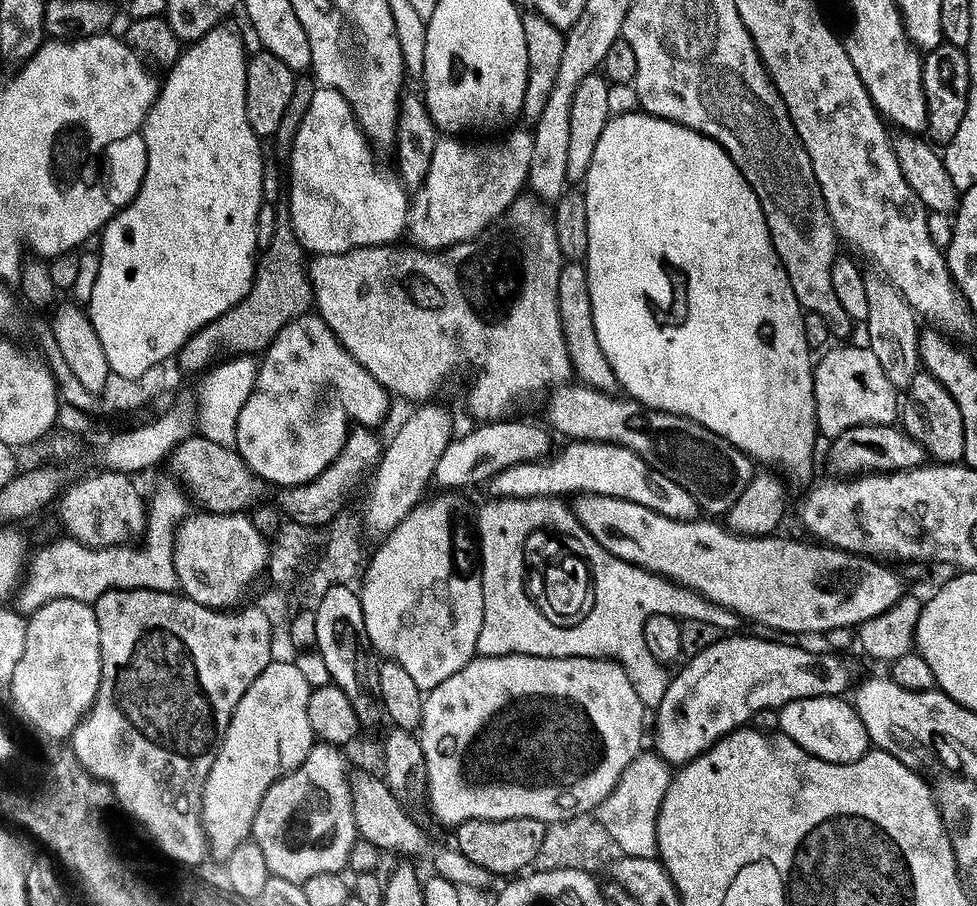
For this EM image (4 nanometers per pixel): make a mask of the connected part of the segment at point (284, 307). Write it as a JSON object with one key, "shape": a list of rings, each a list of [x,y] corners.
{"shape":[[[277,201],[275,212],[274,238],[271,239],[270,246],[259,253],[252,288],[246,298],[242,298],[242,302],[227,308],[223,316],[192,333],[192,337],[182,345],[178,359],[184,374],[200,371],[203,373],[217,359],[215,356],[219,354],[220,348],[225,348],[228,354],[265,353],[284,326],[292,321],[299,321],[313,307],[306,249],[296,236],[287,201]]]}

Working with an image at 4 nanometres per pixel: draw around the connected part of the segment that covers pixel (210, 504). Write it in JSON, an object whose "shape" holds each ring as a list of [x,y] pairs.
{"shape":[[[193,434],[176,448],[168,457],[173,474],[191,496],[209,512],[235,515],[255,507],[265,496],[268,486],[260,477],[253,475],[244,464],[238,452],[210,442],[204,436]]]}

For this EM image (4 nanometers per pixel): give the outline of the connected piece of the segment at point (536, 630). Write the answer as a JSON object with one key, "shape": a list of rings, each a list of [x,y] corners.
{"shape":[[[529,497],[523,501],[489,499],[480,510],[478,516],[478,534],[480,536],[480,569],[478,575],[482,586],[482,602],[484,603],[484,621],[482,630],[478,634],[477,653],[481,656],[509,656],[510,654],[526,654],[527,656],[557,656],[566,657],[594,657],[596,659],[613,659],[627,670],[631,685],[637,691],[639,700],[646,708],[655,708],[660,704],[668,689],[670,679],[669,669],[654,658],[646,647],[644,626],[646,618],[654,614],[670,614],[679,620],[704,620],[720,625],[727,629],[731,622],[738,622],[739,616],[730,608],[718,606],[700,593],[680,585],[667,577],[646,571],[638,567],[636,572],[596,572],[599,583],[596,597],[596,612],[580,624],[580,628],[572,628],[568,632],[560,632],[552,628],[545,620],[540,620],[532,608],[528,608],[525,599],[525,586],[520,580],[520,547],[529,529],[537,526],[554,526],[556,529],[577,528],[579,522],[576,513],[563,501],[555,497]]]}

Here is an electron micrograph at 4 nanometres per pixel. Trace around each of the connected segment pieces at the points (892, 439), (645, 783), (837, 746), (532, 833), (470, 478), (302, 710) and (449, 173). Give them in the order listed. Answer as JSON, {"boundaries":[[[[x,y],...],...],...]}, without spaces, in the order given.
{"boundaries":[[[[859,424],[831,441],[828,448],[828,464],[840,478],[855,478],[873,472],[905,472],[907,468],[918,468],[925,463],[924,447],[903,427],[896,424]]],[[[643,751],[631,760],[619,776],[614,790],[594,810],[594,818],[604,826],[617,849],[628,857],[654,858],[657,855],[657,814],[664,801],[665,790],[671,784],[672,770],[657,753],[649,752]]],[[[815,696],[791,700],[779,709],[779,731],[798,745],[803,752],[822,758],[831,764],[849,764],[869,751],[870,741],[855,708],[838,696]]],[[[506,818],[505,820],[467,820],[455,825],[454,847],[474,866],[482,866],[495,877],[512,878],[531,869],[535,855],[541,849],[545,824],[534,818]]],[[[512,419],[480,422],[475,425],[477,428],[473,432],[468,432],[465,436],[457,435],[448,443],[446,450],[442,450],[442,458],[438,458],[435,483],[440,483],[444,488],[468,488],[483,480],[484,483],[491,481],[492,477],[510,466],[543,460],[553,451],[553,433],[543,423],[540,425],[532,420]]],[[[274,661],[262,670],[262,674],[258,674],[258,678],[254,678],[246,694],[242,694],[232,712],[224,740],[217,747],[212,769],[200,795],[200,823],[204,826],[204,839],[208,841],[208,850],[213,857],[227,858],[240,843],[251,837],[252,823],[266,790],[270,790],[273,782],[284,773],[297,768],[311,750],[314,737],[306,718],[306,706],[312,690],[295,663]]],[[[513,130],[486,144],[466,144],[456,136],[439,137],[434,146],[430,170],[421,188],[424,202],[415,201],[408,211],[408,236],[417,247],[438,252],[462,241],[473,240],[491,225],[491,221],[497,221],[521,195],[527,185],[534,146],[531,131]]]]}

